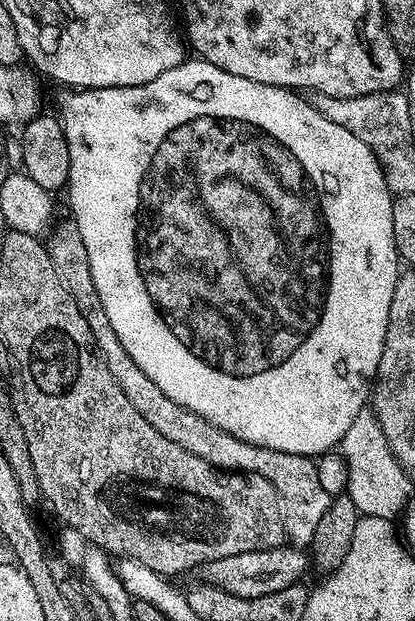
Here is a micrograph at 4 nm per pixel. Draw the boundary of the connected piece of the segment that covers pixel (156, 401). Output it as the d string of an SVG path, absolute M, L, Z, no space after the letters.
M66 217L50 228L45 246L49 257L53 261L53 270L57 272L61 285L65 285L69 297L77 301L77 309L81 309L81 317L89 324L89 333L93 333L95 347L103 357L103 363L113 373L113 381L121 385L121 393L129 397L133 409L161 433L161 437L169 437L181 449L189 449L193 457L201 457L209 461L209 465L218 468L219 471L244 471L245 473L257 473L265 477L275 486L275 492L279 495L279 502L283 513L283 533L289 540L290 546L300 549L310 548L313 541L313 533L317 533L317 525L329 509L333 496L321 489L321 480L317 478L315 459L309 455L297 453L281 453L277 449L265 449L261 445L249 445L233 433L225 433L217 425L205 421L197 413L177 405L173 397L165 397L157 384L148 377L125 353L121 341L117 341L117 333L113 333L113 325L109 325L109 317L105 317L105 305L101 305L101 297L97 293L97 285L93 285L93 273L89 265L89 249L85 249L85 241L81 241L81 229L75 227L74 218Z

